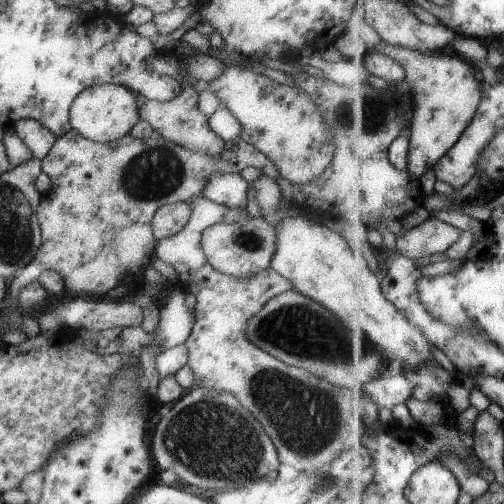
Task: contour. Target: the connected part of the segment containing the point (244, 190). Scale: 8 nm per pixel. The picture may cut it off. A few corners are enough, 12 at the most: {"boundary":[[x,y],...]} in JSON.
{"boundary":[[217,173],[201,195],[242,209],[250,186],[240,173]]}

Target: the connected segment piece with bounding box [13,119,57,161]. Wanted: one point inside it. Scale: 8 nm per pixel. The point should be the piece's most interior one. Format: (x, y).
(40, 140)

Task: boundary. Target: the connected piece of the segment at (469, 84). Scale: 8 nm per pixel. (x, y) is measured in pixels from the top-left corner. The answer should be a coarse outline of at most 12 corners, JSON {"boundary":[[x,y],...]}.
{"boundary":[[382,41],[414,93],[410,170],[460,142],[485,85],[463,56]]}

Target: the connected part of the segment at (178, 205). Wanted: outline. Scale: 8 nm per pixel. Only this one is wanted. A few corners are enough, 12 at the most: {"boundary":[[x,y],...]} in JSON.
{"boundary":[[179,201],[161,207],[152,220],[153,236],[179,234],[192,210]]}

